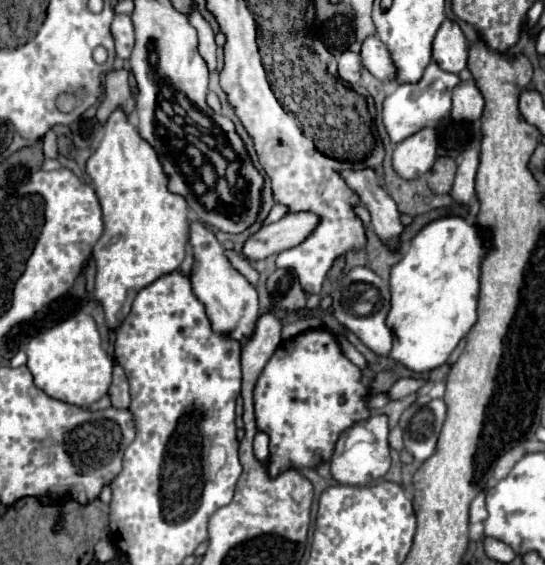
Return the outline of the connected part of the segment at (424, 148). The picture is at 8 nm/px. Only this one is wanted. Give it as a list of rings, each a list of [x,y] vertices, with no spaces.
[[[426,127],[396,145],[392,167],[402,179],[414,179],[432,169],[436,161],[436,133]]]

